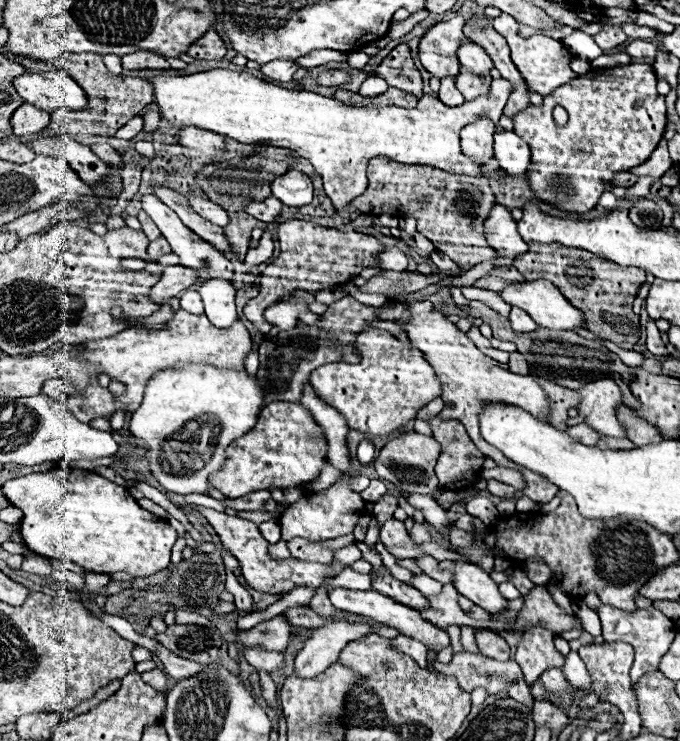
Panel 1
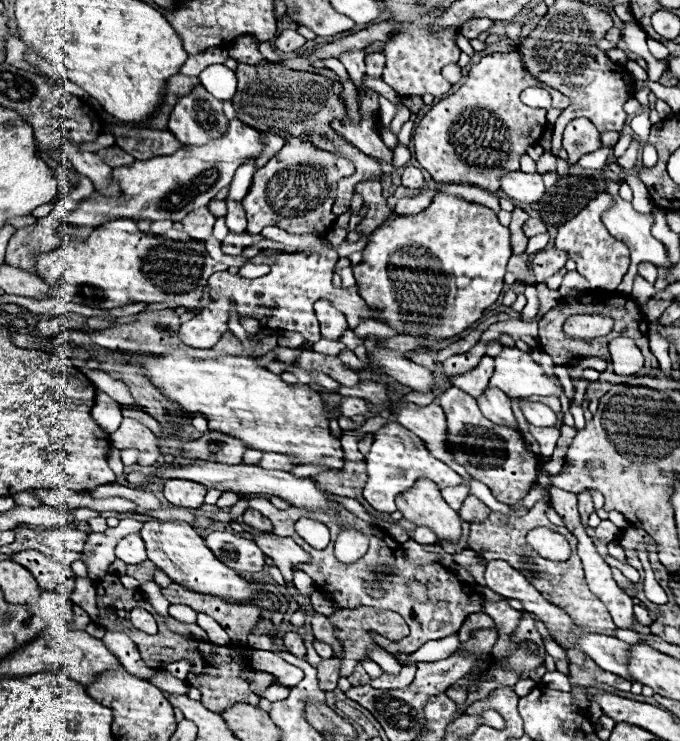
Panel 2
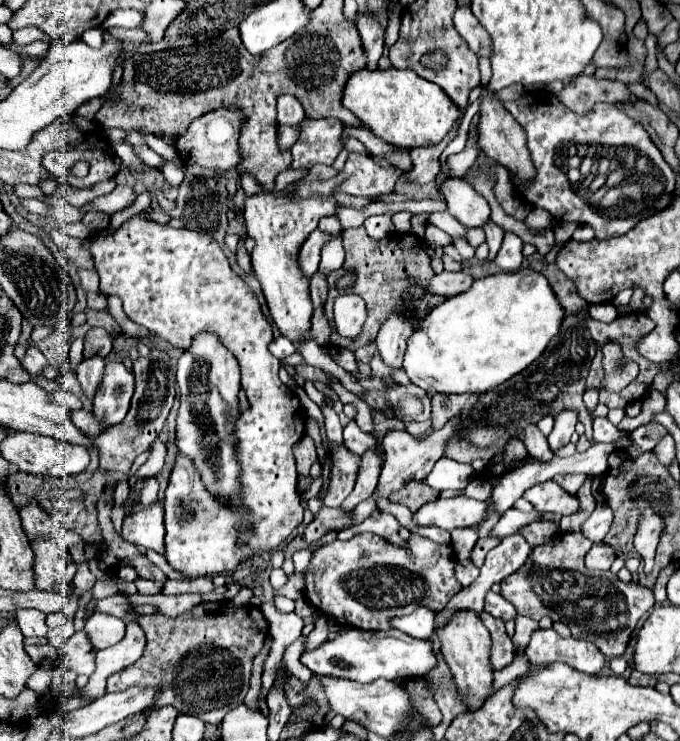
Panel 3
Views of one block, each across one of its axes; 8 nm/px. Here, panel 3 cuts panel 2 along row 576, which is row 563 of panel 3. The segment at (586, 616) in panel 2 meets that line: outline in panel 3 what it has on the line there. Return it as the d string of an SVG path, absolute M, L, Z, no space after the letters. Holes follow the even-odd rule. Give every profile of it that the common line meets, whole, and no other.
M562 532L556 540L550 540L542 546L536 546L532 558L516 574L508 576L502 582L500 594L514 604L516 612L532 620L548 616L550 620L560 620L570 626L574 638L594 642L602 654L608 658L622 656L626 646L636 630L636 624L644 612L654 606L652 590L636 586L632 582L624 584L618 578L600 578L586 576L584 556L594 542L586 540L580 532L566 534ZM580 598L592 598L592 604L578 604ZM604 610L604 616L596 616Z

